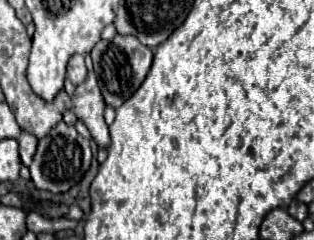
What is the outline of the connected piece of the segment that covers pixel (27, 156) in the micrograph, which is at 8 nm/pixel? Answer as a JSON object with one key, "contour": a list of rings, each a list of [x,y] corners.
{"contour":[[[22,131],[22,135],[18,137],[18,143],[20,143],[20,159],[22,159],[22,165],[28,167],[28,165],[32,163],[32,157],[34,157],[38,139],[36,139],[32,133]]]}

